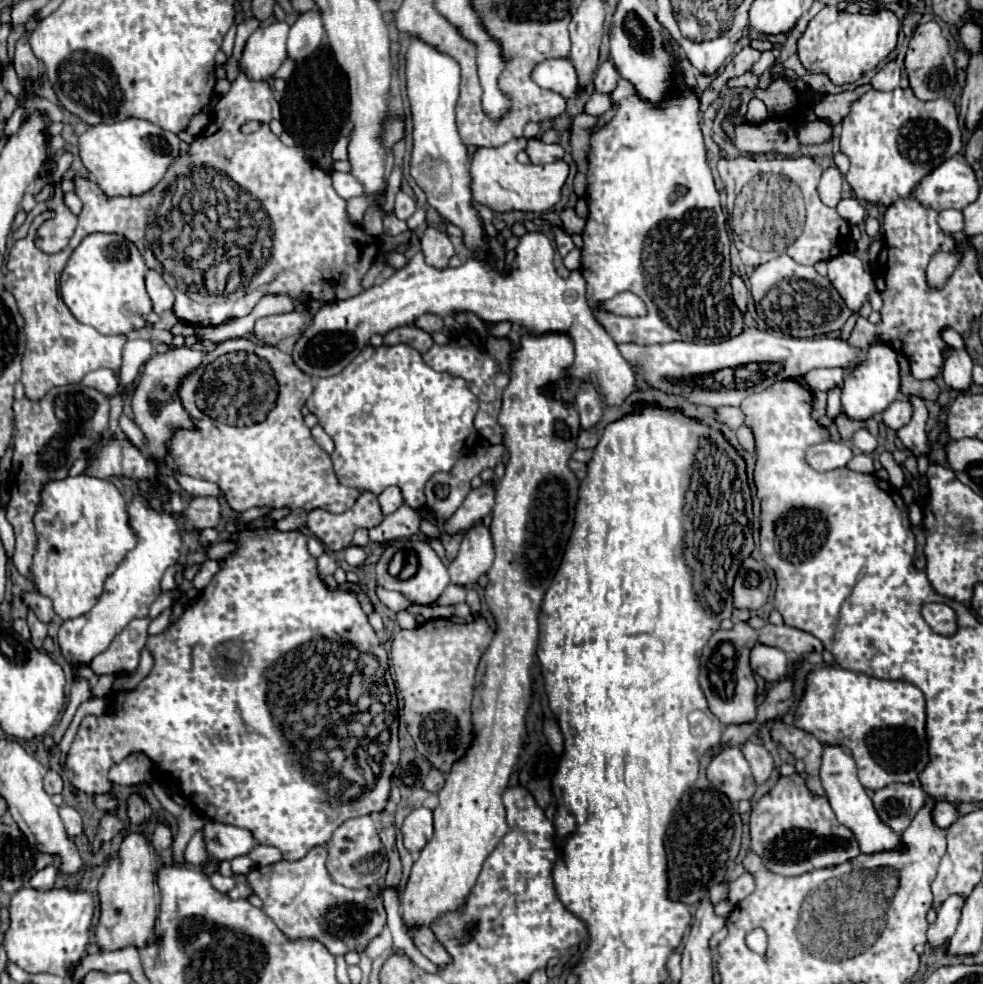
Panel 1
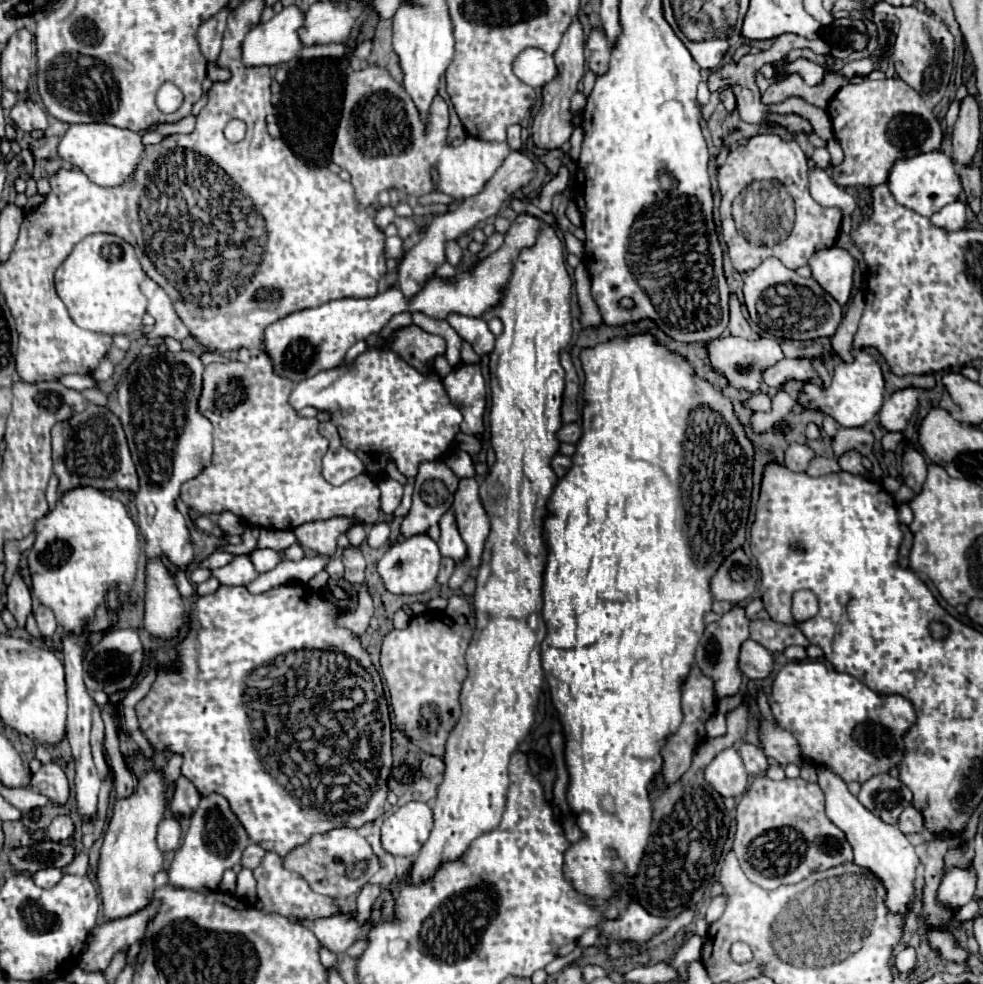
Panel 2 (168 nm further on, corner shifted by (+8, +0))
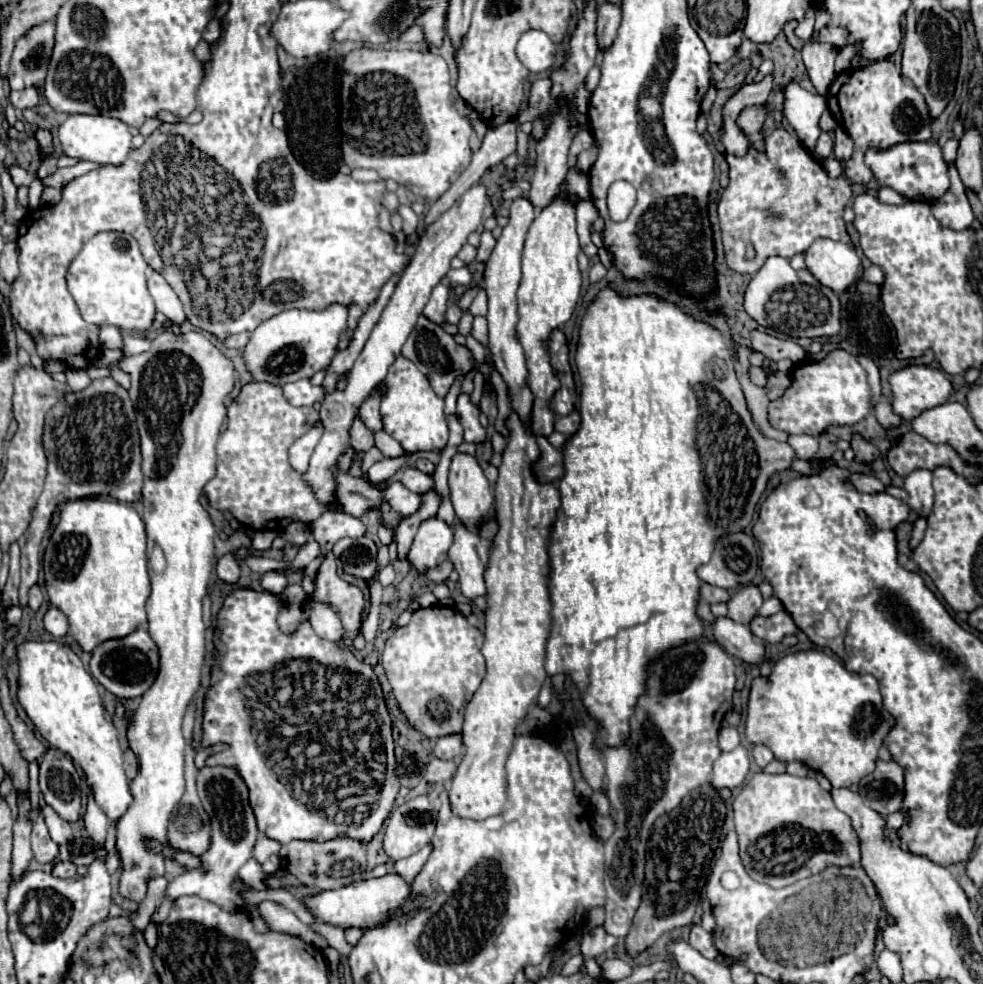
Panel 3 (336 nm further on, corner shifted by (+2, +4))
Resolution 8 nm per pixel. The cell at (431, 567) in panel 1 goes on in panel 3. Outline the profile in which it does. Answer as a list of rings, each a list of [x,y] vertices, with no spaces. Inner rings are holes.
[[[438,516],[424,520],[418,526],[416,538],[408,554],[410,564],[420,572],[436,568],[448,558],[448,548],[452,546],[452,538],[454,538],[452,528]]]

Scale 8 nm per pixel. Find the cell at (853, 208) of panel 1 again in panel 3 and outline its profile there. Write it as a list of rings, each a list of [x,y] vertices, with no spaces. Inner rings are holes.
[[[790,82],[784,88],[784,118],[810,152],[820,136],[818,120],[824,110],[826,100],[804,90],[798,82]]]

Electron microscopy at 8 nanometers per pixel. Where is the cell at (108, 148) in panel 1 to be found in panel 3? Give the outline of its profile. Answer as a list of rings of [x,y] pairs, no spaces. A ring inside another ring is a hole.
[[[68,114],[68,118],[58,128],[58,140],[62,152],[72,158],[90,160],[98,164],[122,164],[132,150],[132,136],[128,126],[116,118],[90,116],[90,114]]]

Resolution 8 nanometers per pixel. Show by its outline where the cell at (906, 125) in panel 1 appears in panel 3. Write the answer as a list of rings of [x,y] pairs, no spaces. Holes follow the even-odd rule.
[[[878,60],[868,66],[840,72],[828,86],[826,104],[836,122],[854,140],[854,152],[846,162],[844,174],[858,184],[868,184],[874,178],[868,172],[868,166],[862,162],[868,148],[890,148],[898,142],[926,142],[932,138],[932,118],[928,116],[924,98],[914,84],[900,74],[892,60]]]

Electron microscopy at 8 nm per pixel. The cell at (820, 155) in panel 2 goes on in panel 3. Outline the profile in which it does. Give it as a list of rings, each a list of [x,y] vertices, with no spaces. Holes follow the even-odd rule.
[[[822,132],[820,138],[816,140],[816,148],[814,148],[814,152],[816,152],[816,156],[818,156],[820,160],[828,160],[828,158],[832,158],[832,154],[834,154],[834,140],[832,140],[832,134]]]

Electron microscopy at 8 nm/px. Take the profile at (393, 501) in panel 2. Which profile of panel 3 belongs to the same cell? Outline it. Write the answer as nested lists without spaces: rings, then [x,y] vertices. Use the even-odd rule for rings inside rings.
[[[406,468],[402,472],[400,482],[406,488],[410,488],[412,492],[420,492],[420,494],[424,494],[424,492],[428,492],[428,490],[434,488],[434,478],[430,474],[424,474],[424,472],[416,470],[416,468]]]

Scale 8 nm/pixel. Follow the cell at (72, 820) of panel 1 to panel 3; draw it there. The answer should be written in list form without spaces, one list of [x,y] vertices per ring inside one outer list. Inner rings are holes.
[[[44,806],[44,820],[46,820],[46,826],[48,826],[48,832],[50,832],[50,838],[56,842],[56,844],[64,844],[64,842],[70,842],[72,838],[72,828],[66,820],[60,820],[60,816],[56,816],[56,812],[52,812],[52,808]]]

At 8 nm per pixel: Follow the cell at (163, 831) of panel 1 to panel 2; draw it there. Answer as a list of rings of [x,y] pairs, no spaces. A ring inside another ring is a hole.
[[[166,818],[158,824],[158,848],[162,852],[168,852],[168,850],[176,850],[180,846],[180,820],[178,818]]]

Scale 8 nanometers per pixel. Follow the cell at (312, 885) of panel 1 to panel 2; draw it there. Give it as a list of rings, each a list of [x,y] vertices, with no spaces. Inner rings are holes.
[[[268,852],[264,856],[262,864],[254,870],[254,878],[258,882],[258,900],[262,904],[262,912],[266,914],[276,912],[286,918],[292,916],[296,920],[316,920],[316,918],[330,918],[330,916],[340,914],[340,908],[336,906],[334,898],[316,894],[306,882],[306,878],[302,878],[298,872],[286,870],[284,860],[274,852]]]

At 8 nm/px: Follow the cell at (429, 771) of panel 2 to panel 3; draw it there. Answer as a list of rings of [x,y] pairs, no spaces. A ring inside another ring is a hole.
[[[450,734],[450,736],[442,736],[438,738],[436,746],[434,746],[434,756],[442,758],[442,760],[452,760],[462,756],[464,752],[464,744],[462,744],[462,734]]]

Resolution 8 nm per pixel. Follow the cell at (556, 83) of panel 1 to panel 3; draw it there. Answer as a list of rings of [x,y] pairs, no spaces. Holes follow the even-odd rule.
[[[528,30],[518,40],[516,48],[520,62],[534,74],[546,74],[554,64],[556,46],[542,30]]]

